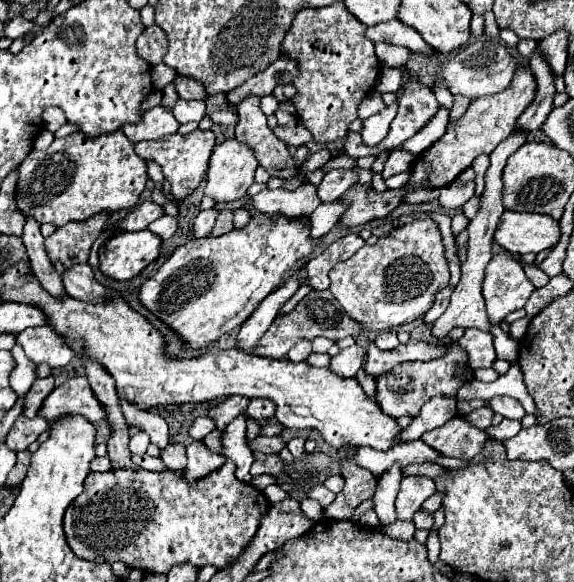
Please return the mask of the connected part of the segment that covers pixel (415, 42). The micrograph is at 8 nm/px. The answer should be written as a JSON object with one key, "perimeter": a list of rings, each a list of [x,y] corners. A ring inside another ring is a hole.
{"perimeter":[[[387,21],[387,23],[379,23],[379,25],[371,25],[367,27],[367,37],[373,43],[385,41],[385,43],[393,43],[393,45],[401,45],[407,47],[415,53],[427,53],[433,55],[433,47],[425,43],[425,39],[411,27],[403,25],[401,21]]]}

